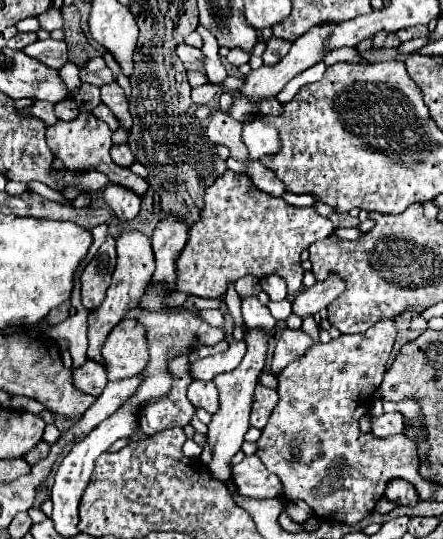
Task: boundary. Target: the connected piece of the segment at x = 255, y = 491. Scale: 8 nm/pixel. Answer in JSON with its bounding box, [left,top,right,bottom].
[232,455,282,499]

